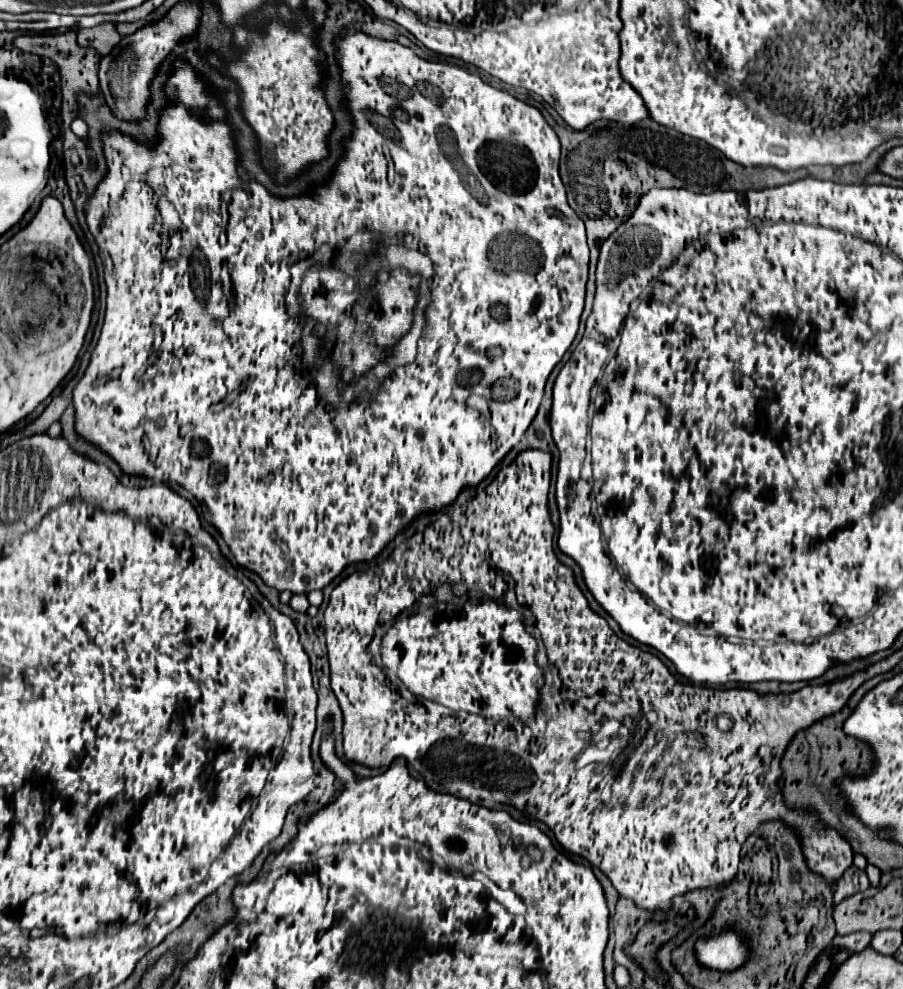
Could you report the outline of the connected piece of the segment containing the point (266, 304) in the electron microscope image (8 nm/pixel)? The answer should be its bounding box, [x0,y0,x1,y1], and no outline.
[74,32,590,594]

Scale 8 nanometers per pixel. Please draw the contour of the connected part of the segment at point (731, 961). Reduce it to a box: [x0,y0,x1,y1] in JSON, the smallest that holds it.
[696,930,746,970]

